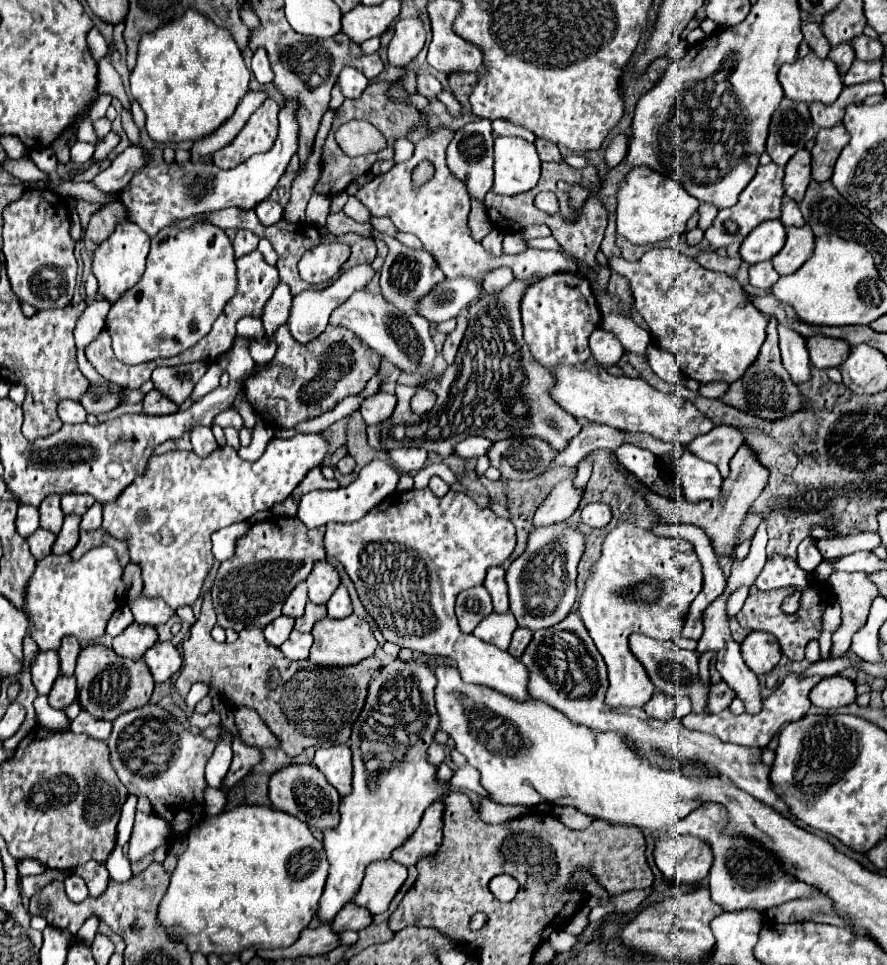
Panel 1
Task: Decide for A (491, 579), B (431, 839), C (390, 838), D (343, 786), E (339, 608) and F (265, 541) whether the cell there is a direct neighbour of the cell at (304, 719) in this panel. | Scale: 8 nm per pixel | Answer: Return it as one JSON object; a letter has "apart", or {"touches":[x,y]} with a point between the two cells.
{"A":"apart","B":"apart","C":{"touches":[373,679]},"D":{"touches":[332,744]},"E":"apart","F":{"touches":[214,607]}}

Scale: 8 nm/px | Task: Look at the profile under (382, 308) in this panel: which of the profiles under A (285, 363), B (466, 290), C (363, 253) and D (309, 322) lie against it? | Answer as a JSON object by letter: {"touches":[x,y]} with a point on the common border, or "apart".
{"A":{"touches":[358,337]},"B":{"touches":[423,317]},"C":"apart","D":{"touches":[343,301]}}

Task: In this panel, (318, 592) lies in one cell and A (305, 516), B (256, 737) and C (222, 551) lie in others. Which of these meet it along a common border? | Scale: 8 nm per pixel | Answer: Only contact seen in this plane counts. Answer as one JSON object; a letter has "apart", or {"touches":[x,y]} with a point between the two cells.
{"A":"apart","B":"apart","C":"apart"}

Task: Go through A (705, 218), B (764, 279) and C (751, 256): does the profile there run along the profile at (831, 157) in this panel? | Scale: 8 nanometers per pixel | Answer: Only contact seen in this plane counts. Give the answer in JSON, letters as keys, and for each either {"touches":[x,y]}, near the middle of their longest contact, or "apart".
{"A":"apart","B":"apart","C":"apart"}

